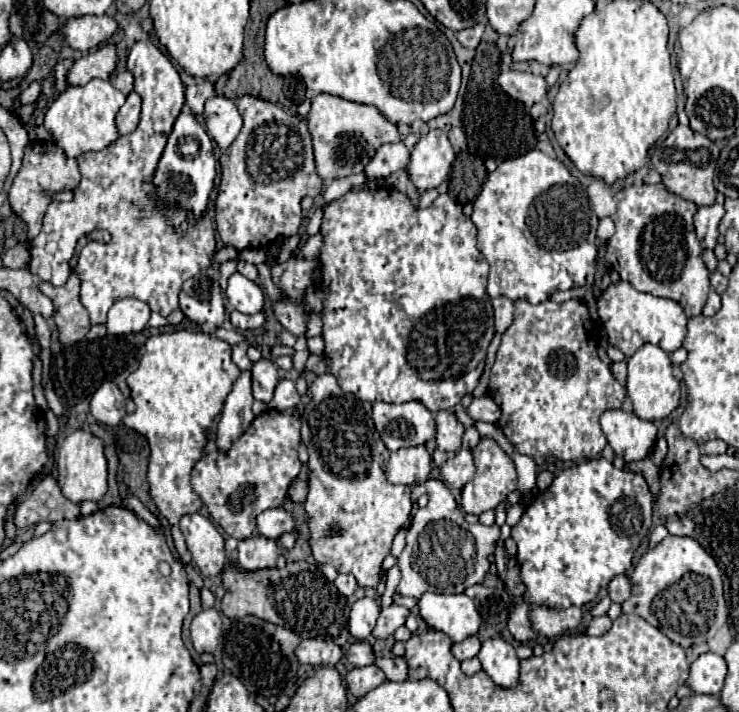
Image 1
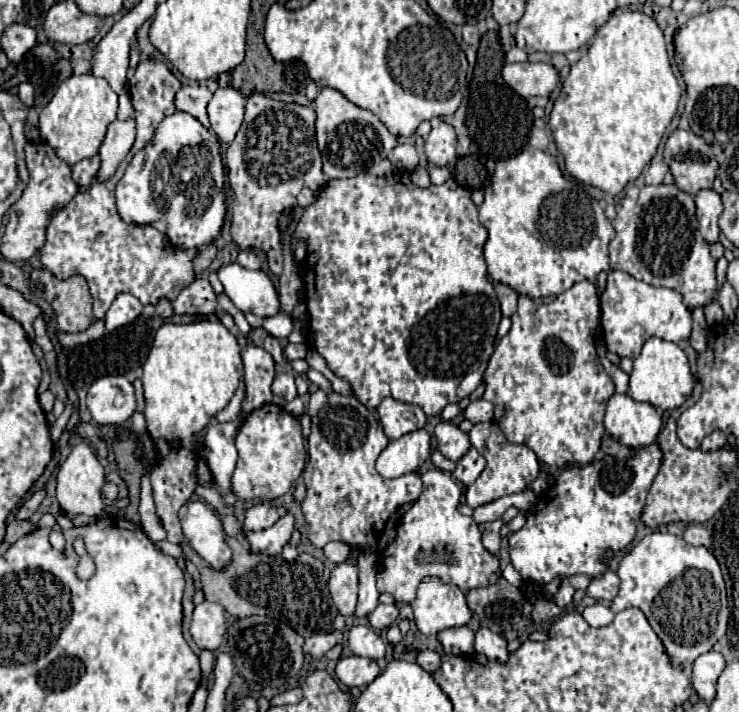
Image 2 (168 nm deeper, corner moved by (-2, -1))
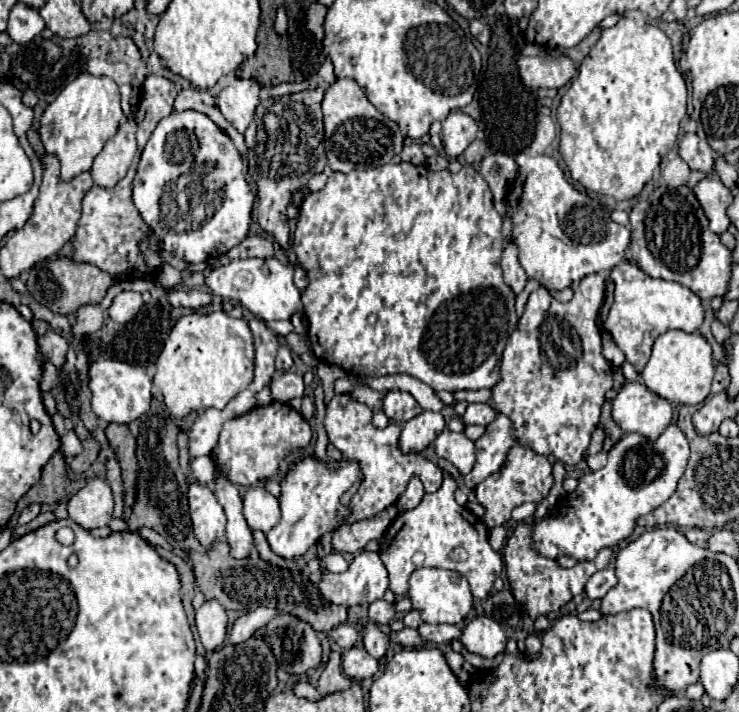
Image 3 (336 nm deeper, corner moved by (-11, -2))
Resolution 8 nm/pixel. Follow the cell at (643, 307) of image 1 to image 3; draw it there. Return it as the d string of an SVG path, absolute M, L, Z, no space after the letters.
M622 260L610 274L616 284L614 290L614 304L604 320L604 328L612 334L616 346L624 352L626 360L640 372L648 358L654 340L664 334L666 330L684 330L696 332L704 320L704 306L702 300L688 288L668 280L654 280L640 272L636 264Z

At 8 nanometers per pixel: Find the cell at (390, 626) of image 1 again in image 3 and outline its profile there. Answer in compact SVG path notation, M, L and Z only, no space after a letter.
M376 600L368 608L368 616L370 616L370 620L374 620L380 626L388 626L396 616L396 606L388 604L386 600Z

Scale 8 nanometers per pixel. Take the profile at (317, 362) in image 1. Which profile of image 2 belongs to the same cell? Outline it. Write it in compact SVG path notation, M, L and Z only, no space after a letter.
M289 343L285 347L285 355L289 361L293 359L305 359L305 353L307 353L307 345L305 343Z

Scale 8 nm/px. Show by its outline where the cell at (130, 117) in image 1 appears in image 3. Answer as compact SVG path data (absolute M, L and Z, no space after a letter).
M130 112L126 116L126 120L120 124L118 132L104 144L104 150L96 156L96 160L90 168L94 184L100 188L114 188L126 176L126 170L128 170L134 154L136 154L136 116L134 116L134 112Z

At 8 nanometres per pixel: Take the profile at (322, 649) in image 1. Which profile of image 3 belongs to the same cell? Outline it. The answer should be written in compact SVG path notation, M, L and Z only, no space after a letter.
M340 624L340 626L332 628L330 638L332 638L340 648L348 650L348 648L352 648L354 642L358 640L358 630L356 630L354 626L350 626L350 624Z

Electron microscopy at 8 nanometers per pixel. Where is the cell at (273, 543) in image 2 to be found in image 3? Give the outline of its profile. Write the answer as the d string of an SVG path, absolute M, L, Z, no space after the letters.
M306 456L302 462L292 466L288 476L282 480L280 494L280 510L282 520L270 532L266 532L270 548L284 558L302 556L312 544L320 540L320 536L332 530L336 524L340 526L348 516L348 510L340 504L340 496L360 478L358 464L348 464L344 460L336 464L318 462L314 456Z

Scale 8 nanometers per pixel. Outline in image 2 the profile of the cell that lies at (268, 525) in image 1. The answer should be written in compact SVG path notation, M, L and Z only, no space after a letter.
M255 503L245 511L245 529L247 531L263 531L277 521L277 509L271 503Z

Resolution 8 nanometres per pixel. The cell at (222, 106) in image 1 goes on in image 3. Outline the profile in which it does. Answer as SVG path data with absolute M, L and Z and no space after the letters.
M232 78L230 84L218 94L218 108L222 116L240 132L250 126L254 118L254 110L258 106L260 86L256 80L240 80Z

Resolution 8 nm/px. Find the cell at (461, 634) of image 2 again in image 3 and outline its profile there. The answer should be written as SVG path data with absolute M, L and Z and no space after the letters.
M422 624L418 628L422 640L426 644L448 644L456 638L460 638L462 630L458 626L450 626L450 624Z

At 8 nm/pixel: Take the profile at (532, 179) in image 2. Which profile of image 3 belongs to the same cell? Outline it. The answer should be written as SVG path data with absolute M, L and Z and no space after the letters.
M520 154L516 158L516 164L518 164L518 176L514 180L510 194L506 196L506 204L508 204L508 216L512 220L512 242L518 246L518 260L520 266L526 270L528 278L538 280L540 286L548 290L564 290L568 286L578 288L584 276L610 272L624 260L626 248L630 244L628 228L616 224L610 218L610 212L602 208L598 200L578 192L564 178L562 168L552 156Z

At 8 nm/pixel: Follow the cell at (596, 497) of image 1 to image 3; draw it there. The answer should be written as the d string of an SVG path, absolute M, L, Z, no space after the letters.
M670 424L654 442L636 434L626 434L624 440L610 450L610 460L604 468L578 478L578 488L566 496L562 512L534 522L530 534L532 548L540 556L552 560L562 554L574 560L594 560L604 546L620 544L630 538L636 520L674 494L676 484L686 470L688 456L688 440L674 424Z

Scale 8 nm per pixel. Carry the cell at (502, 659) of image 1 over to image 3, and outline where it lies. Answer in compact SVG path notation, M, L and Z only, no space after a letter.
M478 616L468 622L464 628L460 642L466 646L468 652L480 654L484 658L494 658L496 654L506 650L506 634L494 620L486 616Z

